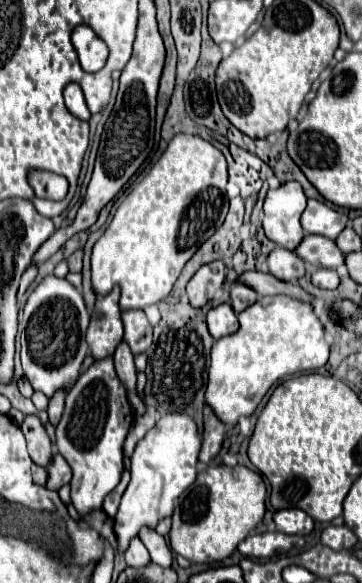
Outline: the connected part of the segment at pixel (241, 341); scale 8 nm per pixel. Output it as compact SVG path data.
M286 295L258 297L254 305L250 305L238 315L238 323L240 323L238 331L218 339L210 353L212 363L208 373L210 377L208 377L208 389L206 389L206 403L216 411L216 415L220 415L220 419L226 425L234 425L242 415L252 415L258 403L262 401L262 397L278 379L282 379L284 375L320 369L328 363L328 353L330 353L330 345L324 339L326 335L324 325L320 323L312 305L300 299L292 299Z

